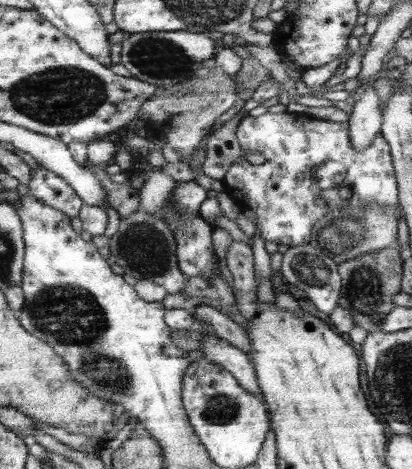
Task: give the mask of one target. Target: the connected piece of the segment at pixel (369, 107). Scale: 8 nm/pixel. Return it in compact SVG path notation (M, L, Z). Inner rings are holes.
M372 86L366 88L353 104L348 124L351 146L356 150L365 150L381 131L383 116L379 102L377 91Z

